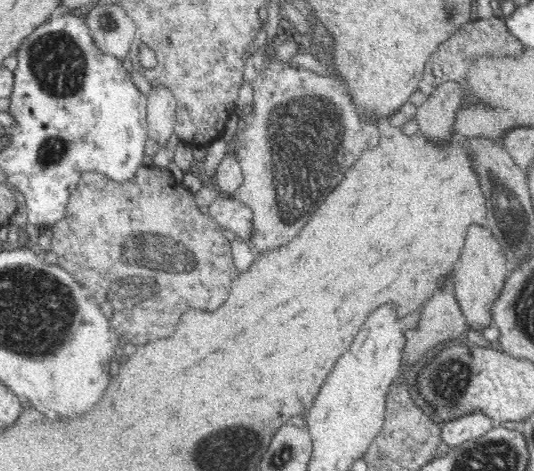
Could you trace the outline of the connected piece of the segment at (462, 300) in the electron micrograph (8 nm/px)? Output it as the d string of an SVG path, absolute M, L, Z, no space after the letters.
M472 224L467 229L465 242L459 260L455 263L451 281L454 284L454 294L456 294L460 311L464 314L468 331L476 329L478 331L474 331L475 333L482 333L483 328L492 323L491 307L502 291L507 273L507 262L500 242L494 238L494 234L486 226Z

